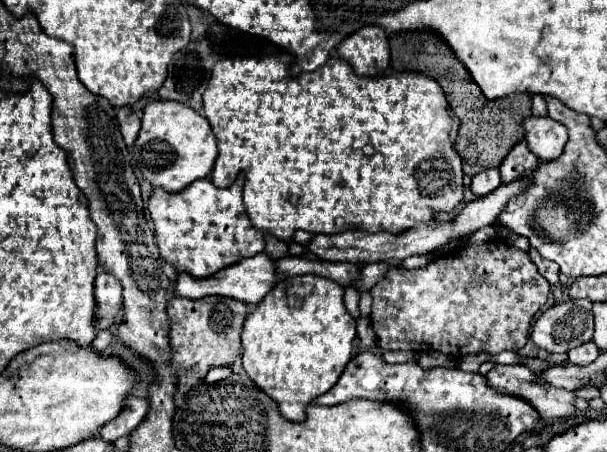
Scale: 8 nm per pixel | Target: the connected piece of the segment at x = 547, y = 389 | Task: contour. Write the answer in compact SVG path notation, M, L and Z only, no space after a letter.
M496 364L484 378L488 380L488 386L496 392L510 394L532 404L544 420L570 418L574 414L576 396L568 390L536 382L536 374L526 366Z

